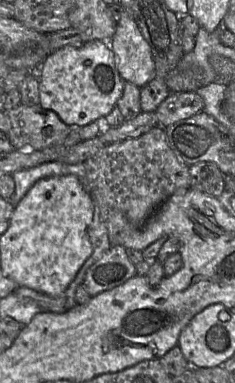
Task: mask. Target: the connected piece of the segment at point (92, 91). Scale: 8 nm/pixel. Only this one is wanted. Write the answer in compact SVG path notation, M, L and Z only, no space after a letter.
M100 40L52 51L37 71L39 105L55 112L70 128L80 128L108 115L121 97L125 83L117 70L113 51Z

